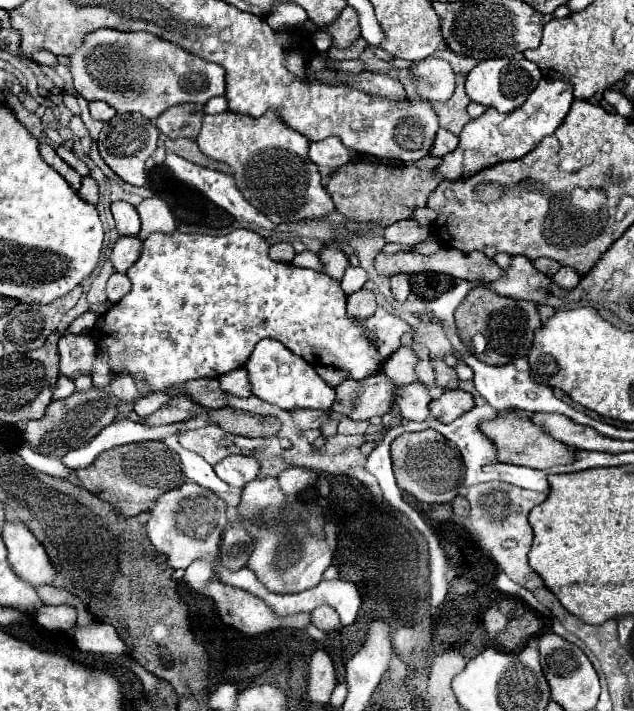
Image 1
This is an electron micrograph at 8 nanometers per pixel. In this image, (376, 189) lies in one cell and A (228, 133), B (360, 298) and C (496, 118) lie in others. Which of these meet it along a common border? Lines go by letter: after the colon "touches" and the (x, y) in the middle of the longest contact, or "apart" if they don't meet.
A: touches (329, 195)
B: apart
C: touches (439, 171)

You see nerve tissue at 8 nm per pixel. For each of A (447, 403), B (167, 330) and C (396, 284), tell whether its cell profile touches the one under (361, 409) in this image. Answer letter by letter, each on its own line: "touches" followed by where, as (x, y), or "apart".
A: apart
B: touches (365, 377)
C: apart

